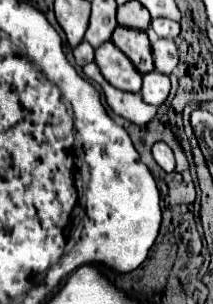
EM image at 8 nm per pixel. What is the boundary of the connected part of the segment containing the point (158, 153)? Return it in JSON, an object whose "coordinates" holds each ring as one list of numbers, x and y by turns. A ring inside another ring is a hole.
{"coordinates":[[155,142,155,144,153,144,153,158,155,158,155,162,157,162,165,172,171,172,171,170,175,168,173,152,171,152,171,148,169,148,165,142]]}

